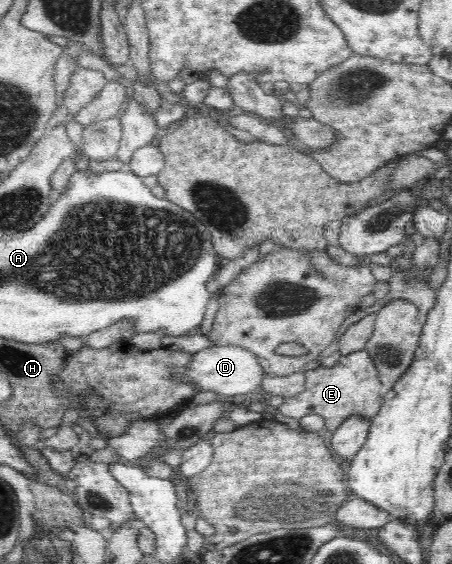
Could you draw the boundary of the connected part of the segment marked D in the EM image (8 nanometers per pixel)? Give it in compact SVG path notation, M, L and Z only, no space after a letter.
M213 345L208 349L199 351L194 355L186 373L180 375L184 377L185 381L197 385L203 392L213 391L224 396L256 393L266 376L263 368L259 365L258 358L253 353L233 345Z

